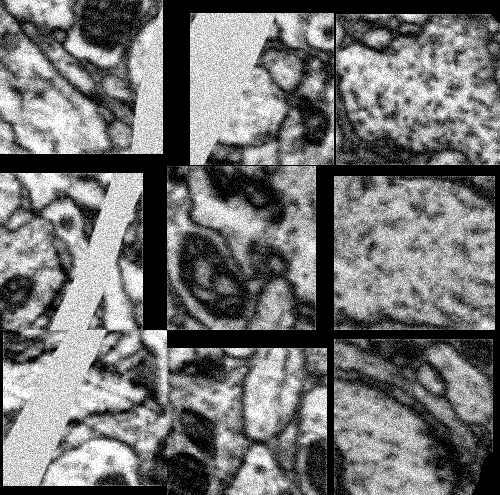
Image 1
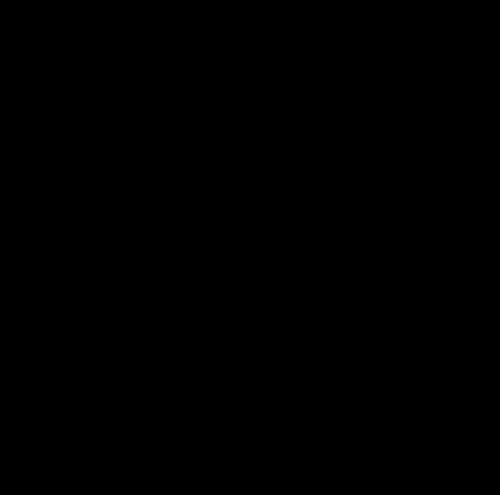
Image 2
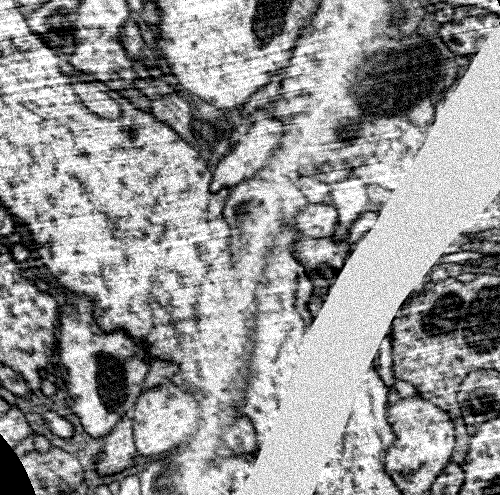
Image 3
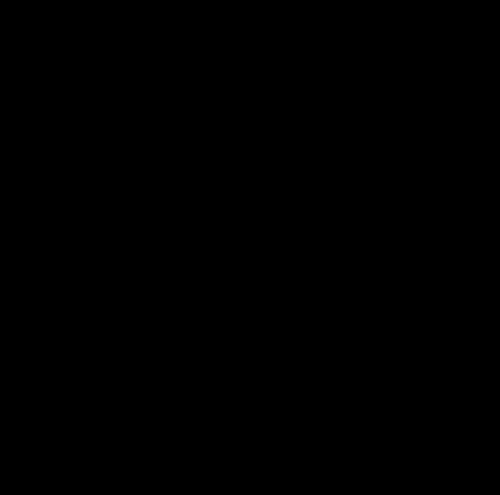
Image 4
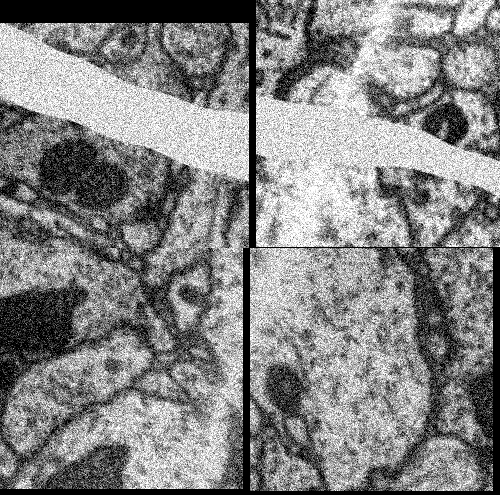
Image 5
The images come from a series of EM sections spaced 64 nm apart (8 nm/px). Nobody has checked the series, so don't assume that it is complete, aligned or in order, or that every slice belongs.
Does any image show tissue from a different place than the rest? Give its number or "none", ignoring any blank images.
none

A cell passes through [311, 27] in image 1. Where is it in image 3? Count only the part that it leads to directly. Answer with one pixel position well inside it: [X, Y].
[63, 429]

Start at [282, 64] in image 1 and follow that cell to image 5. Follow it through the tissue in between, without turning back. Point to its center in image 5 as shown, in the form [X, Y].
[469, 65]

